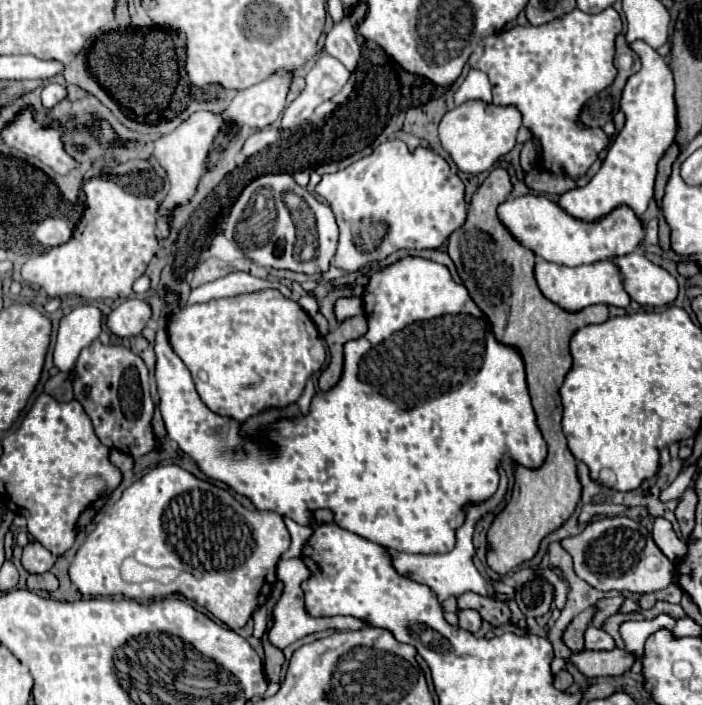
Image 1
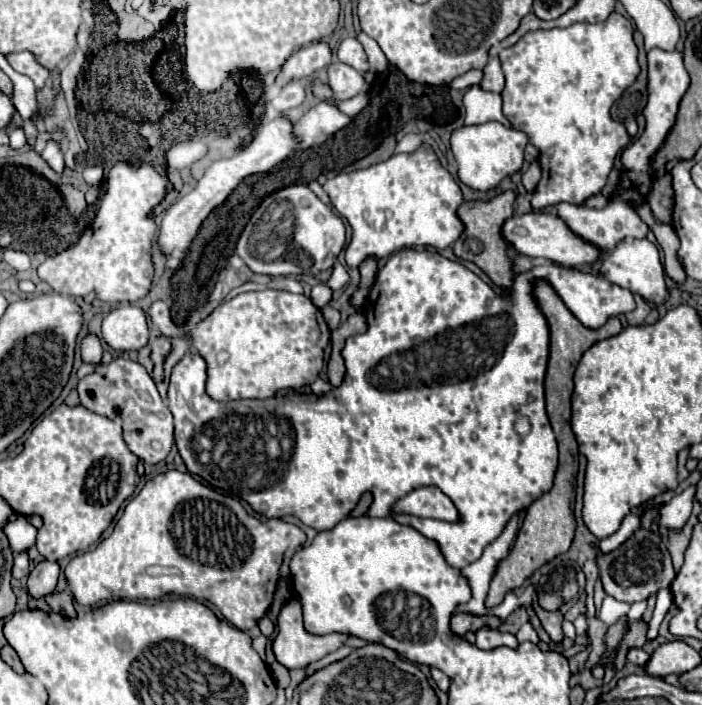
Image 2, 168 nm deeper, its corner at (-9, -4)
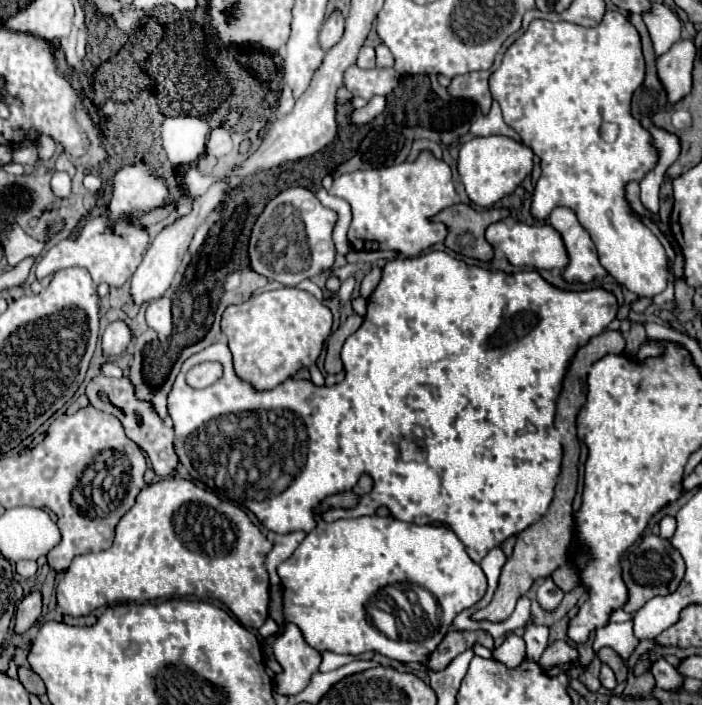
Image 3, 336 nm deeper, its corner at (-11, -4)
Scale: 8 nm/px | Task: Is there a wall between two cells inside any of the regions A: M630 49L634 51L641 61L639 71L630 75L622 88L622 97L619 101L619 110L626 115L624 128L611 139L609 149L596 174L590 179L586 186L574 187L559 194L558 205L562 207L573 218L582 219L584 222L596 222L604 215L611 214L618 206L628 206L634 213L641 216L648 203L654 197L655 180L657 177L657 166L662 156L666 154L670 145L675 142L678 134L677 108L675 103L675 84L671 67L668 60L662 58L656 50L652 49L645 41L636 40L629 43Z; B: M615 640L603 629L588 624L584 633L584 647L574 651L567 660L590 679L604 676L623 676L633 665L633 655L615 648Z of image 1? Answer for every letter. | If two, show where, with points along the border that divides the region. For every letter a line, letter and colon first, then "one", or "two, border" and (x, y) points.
A: one
B: two, border (614, 648), (600, 649), (586, 649)

